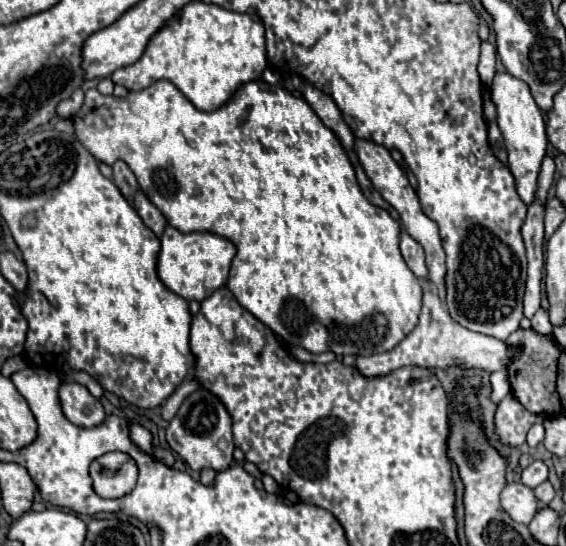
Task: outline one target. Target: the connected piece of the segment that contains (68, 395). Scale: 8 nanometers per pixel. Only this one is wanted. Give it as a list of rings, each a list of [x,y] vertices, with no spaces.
[[[63,382],[59,388],[59,400],[65,416],[77,426],[95,428],[107,418],[101,402],[93,398],[83,384]]]

